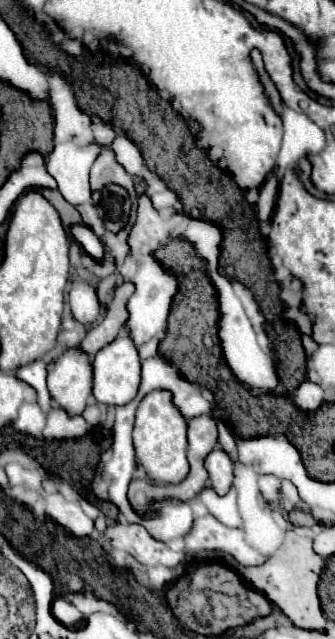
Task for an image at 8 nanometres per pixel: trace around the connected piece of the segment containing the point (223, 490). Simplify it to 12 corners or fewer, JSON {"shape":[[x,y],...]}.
{"shape":[[217,448],[207,456],[211,488],[225,496],[233,482],[233,462]]}

